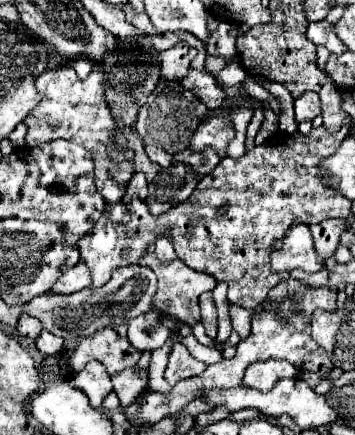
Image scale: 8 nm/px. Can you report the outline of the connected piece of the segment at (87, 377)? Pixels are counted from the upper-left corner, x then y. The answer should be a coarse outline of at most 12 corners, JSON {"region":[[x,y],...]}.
{"region":[[100,361],[76,373],[74,385],[102,407],[112,391],[110,375]]}

